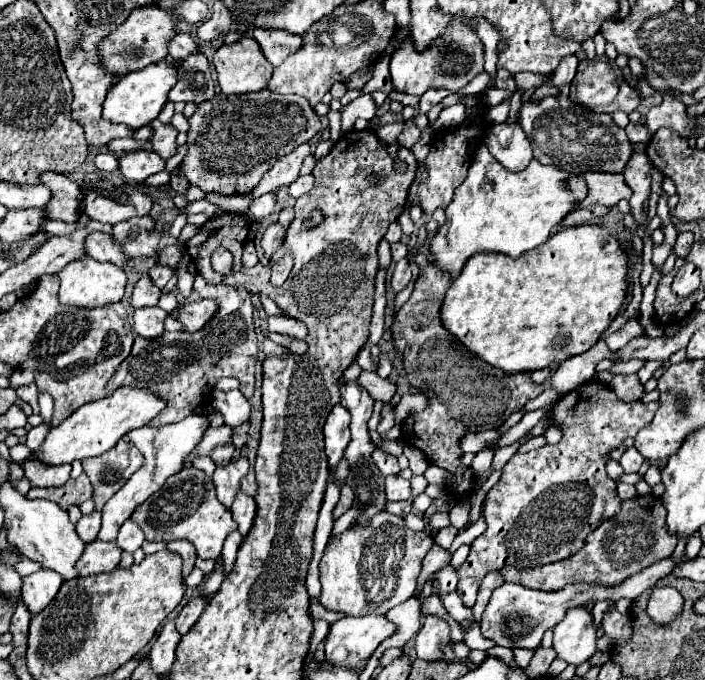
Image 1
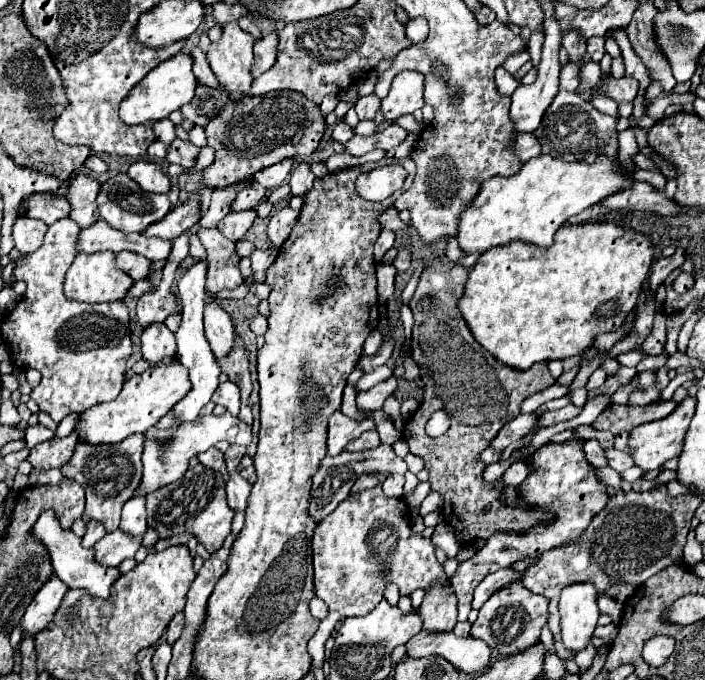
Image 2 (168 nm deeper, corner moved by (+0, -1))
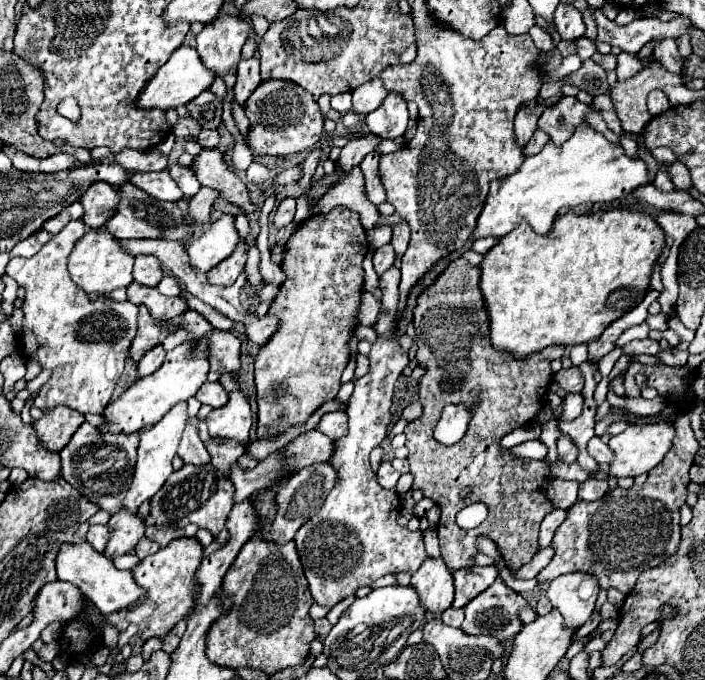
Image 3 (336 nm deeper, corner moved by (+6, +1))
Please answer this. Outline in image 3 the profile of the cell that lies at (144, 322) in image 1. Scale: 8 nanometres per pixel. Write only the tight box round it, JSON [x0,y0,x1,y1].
[137,344,165,376]

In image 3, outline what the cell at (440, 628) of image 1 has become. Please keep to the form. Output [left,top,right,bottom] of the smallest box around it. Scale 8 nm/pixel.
[411,558,453,616]

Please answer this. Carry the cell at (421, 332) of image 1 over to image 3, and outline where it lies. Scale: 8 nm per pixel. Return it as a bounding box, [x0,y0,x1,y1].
[405,258,563,572]

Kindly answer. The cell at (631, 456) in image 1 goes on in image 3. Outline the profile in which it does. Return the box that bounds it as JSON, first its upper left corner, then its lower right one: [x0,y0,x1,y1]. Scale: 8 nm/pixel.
[587,436,613,464]

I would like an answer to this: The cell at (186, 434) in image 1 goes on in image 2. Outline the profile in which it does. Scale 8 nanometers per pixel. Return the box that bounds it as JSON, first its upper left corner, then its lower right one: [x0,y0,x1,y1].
[135,412,251,496]

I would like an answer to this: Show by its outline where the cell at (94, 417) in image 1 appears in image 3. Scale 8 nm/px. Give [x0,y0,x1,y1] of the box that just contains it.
[97,340,209,434]

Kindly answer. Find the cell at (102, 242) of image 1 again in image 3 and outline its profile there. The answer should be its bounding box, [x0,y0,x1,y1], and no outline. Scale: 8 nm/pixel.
[133,256,163,286]

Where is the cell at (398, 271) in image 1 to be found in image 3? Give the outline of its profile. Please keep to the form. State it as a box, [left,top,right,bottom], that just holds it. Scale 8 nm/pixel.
[391,222,409,258]

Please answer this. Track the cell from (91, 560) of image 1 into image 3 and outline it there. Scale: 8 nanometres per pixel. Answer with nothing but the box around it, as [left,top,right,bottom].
[103,510,145,560]

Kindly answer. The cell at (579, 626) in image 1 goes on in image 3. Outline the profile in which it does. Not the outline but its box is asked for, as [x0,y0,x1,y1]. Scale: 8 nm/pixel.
[547,572,599,630]

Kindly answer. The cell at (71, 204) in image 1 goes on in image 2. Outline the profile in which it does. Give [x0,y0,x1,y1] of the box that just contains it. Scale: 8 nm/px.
[65,174,99,228]

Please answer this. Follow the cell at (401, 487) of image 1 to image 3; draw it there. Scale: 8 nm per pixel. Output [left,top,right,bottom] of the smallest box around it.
[377,462,401,490]

